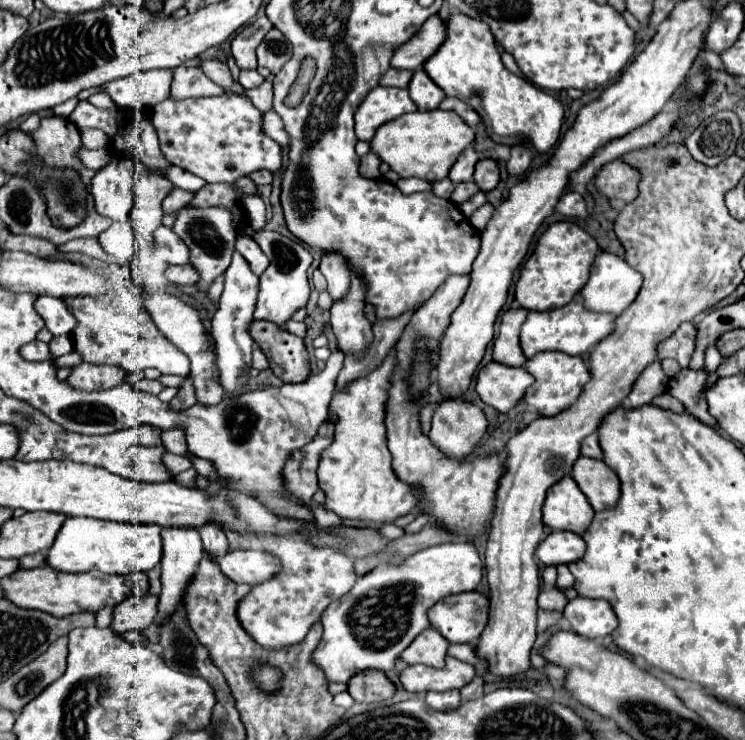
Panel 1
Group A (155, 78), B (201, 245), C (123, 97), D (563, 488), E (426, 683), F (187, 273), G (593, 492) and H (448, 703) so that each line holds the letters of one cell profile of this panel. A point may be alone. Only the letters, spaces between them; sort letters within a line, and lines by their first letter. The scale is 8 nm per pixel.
A C
B
D
E
F
G
H

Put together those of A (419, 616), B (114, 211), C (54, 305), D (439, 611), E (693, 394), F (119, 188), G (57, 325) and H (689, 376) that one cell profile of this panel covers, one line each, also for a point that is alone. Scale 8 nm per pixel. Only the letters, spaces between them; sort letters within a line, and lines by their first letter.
A
B F
C G
D
E H

